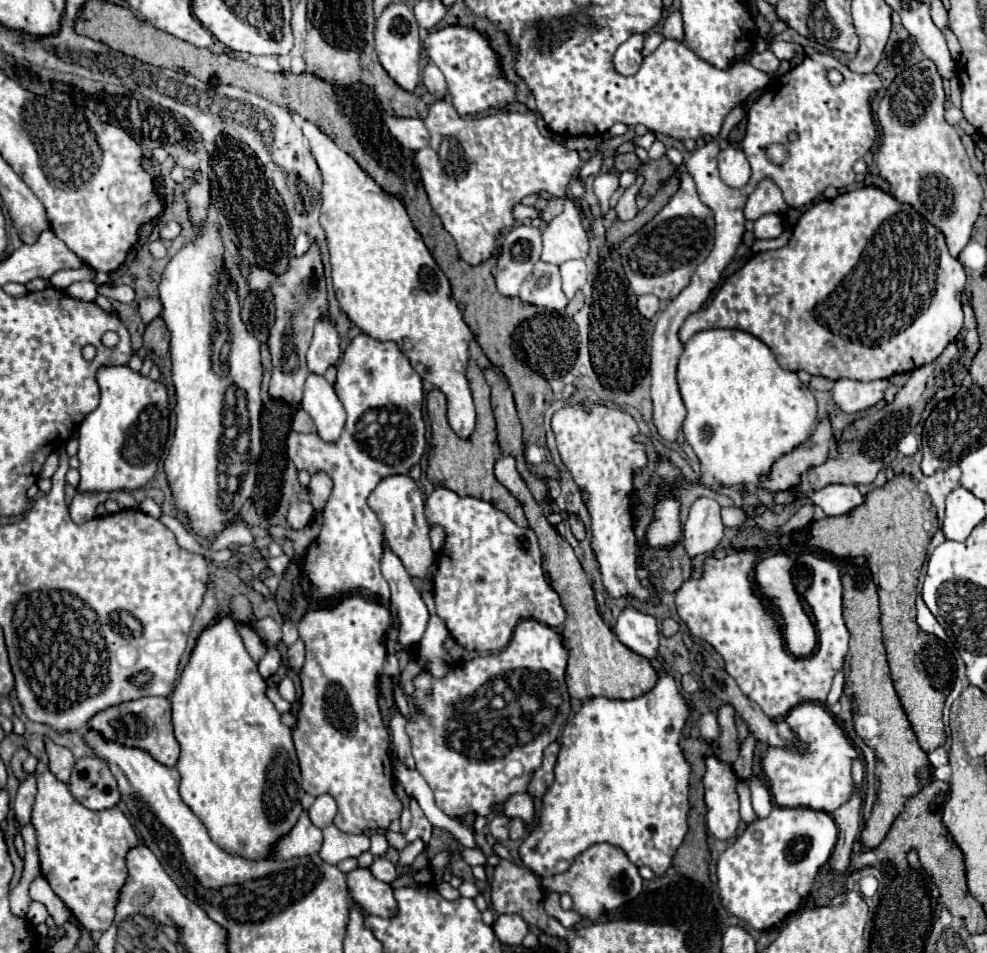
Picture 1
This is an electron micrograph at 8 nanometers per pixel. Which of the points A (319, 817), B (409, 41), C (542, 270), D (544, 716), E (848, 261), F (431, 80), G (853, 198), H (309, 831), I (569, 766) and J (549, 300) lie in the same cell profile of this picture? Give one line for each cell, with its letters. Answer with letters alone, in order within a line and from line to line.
A
B
C J
D
E G
F
H
I

